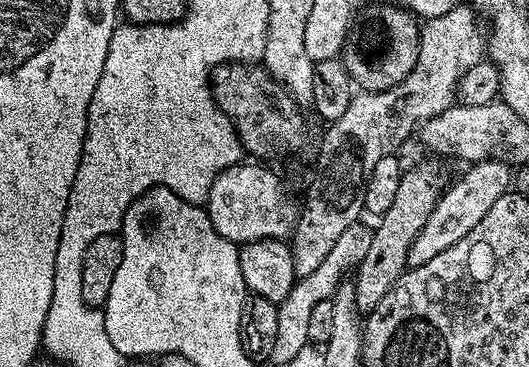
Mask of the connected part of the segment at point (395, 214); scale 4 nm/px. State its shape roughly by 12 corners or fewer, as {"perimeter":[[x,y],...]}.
{"perimeter":[[434,161],[405,170],[354,270],[367,315],[406,272],[445,185]]}

